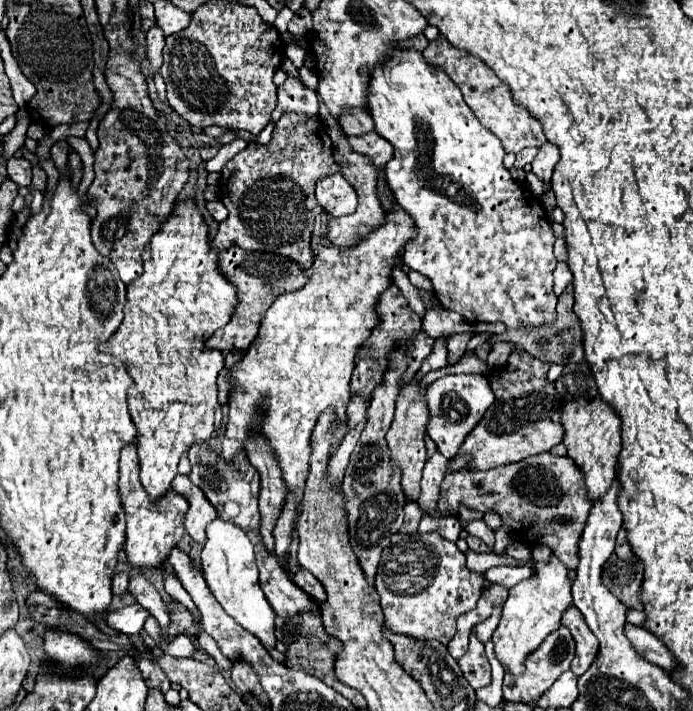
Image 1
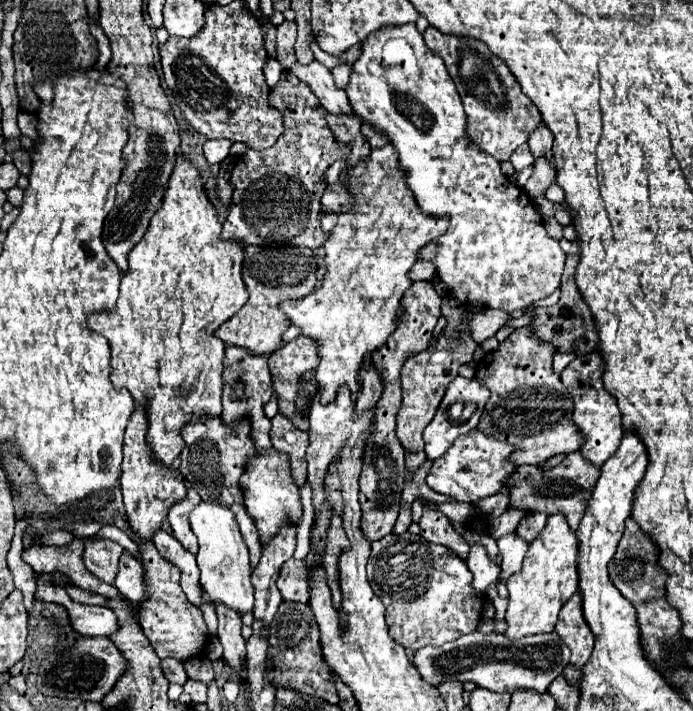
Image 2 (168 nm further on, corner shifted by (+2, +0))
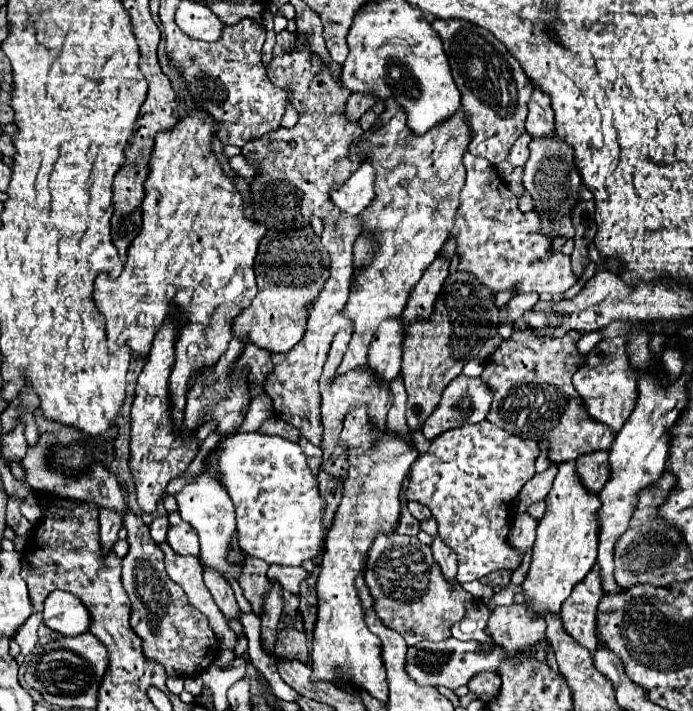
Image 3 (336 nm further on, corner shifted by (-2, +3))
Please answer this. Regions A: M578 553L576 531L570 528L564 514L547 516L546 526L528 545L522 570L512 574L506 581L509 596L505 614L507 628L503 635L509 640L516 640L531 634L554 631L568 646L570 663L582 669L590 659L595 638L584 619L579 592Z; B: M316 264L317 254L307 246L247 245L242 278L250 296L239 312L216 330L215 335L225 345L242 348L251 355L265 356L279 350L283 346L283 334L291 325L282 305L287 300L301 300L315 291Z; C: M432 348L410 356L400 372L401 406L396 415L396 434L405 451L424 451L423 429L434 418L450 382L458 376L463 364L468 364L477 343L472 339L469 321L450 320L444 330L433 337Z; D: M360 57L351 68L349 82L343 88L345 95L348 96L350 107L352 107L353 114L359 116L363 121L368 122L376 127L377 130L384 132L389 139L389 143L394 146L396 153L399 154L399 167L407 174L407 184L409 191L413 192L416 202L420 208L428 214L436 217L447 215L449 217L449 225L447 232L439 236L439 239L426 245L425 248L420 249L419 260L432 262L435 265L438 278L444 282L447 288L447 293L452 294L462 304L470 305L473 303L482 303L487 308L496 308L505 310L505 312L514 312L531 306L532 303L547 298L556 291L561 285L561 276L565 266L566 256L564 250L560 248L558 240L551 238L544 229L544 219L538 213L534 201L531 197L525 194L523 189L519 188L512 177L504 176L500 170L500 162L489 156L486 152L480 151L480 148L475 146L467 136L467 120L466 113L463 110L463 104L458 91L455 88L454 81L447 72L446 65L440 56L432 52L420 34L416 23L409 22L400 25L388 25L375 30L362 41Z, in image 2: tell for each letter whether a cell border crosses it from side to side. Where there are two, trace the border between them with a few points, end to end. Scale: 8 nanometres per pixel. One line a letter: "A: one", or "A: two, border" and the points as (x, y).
A: two, border (578, 591), (559, 609), (553, 630)
B: one
C: one
D: one

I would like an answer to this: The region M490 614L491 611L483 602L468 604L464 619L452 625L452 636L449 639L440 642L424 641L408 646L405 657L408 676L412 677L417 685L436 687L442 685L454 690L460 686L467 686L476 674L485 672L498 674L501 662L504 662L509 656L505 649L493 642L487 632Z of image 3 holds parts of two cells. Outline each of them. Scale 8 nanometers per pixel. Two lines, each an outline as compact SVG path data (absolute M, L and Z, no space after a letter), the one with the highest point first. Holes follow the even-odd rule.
M483 602L468 604L464 619L452 625L451 637L462 641L493 642L492 637L487 632L490 614L491 611L486 608L486 604Z
M450 636L445 641L424 641L408 646L405 668L408 676L412 677L417 685L436 687L442 685L454 690L460 686L467 686L476 674L485 672L498 674L501 662L507 658L509 658L508 652L495 642L462 641Z

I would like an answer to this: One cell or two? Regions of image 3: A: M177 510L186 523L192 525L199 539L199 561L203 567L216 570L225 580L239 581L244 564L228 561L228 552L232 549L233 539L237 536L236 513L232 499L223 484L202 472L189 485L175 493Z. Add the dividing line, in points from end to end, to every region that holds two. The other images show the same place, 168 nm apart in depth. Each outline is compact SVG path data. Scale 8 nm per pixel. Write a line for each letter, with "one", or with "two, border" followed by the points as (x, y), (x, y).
A: one

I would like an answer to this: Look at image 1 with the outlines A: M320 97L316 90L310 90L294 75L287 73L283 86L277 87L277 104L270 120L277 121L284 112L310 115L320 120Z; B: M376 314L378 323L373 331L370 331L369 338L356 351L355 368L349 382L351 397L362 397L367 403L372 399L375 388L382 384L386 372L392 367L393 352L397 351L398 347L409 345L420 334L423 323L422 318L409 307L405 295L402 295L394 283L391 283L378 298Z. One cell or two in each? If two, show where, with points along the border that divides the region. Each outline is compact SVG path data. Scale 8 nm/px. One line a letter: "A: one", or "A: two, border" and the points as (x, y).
A: one
B: one

